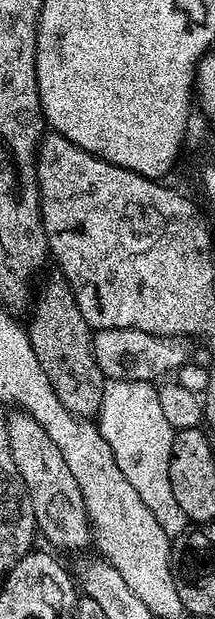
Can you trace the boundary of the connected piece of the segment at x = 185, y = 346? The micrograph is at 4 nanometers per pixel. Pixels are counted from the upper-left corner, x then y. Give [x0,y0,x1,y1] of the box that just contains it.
[92,329,194,382]

